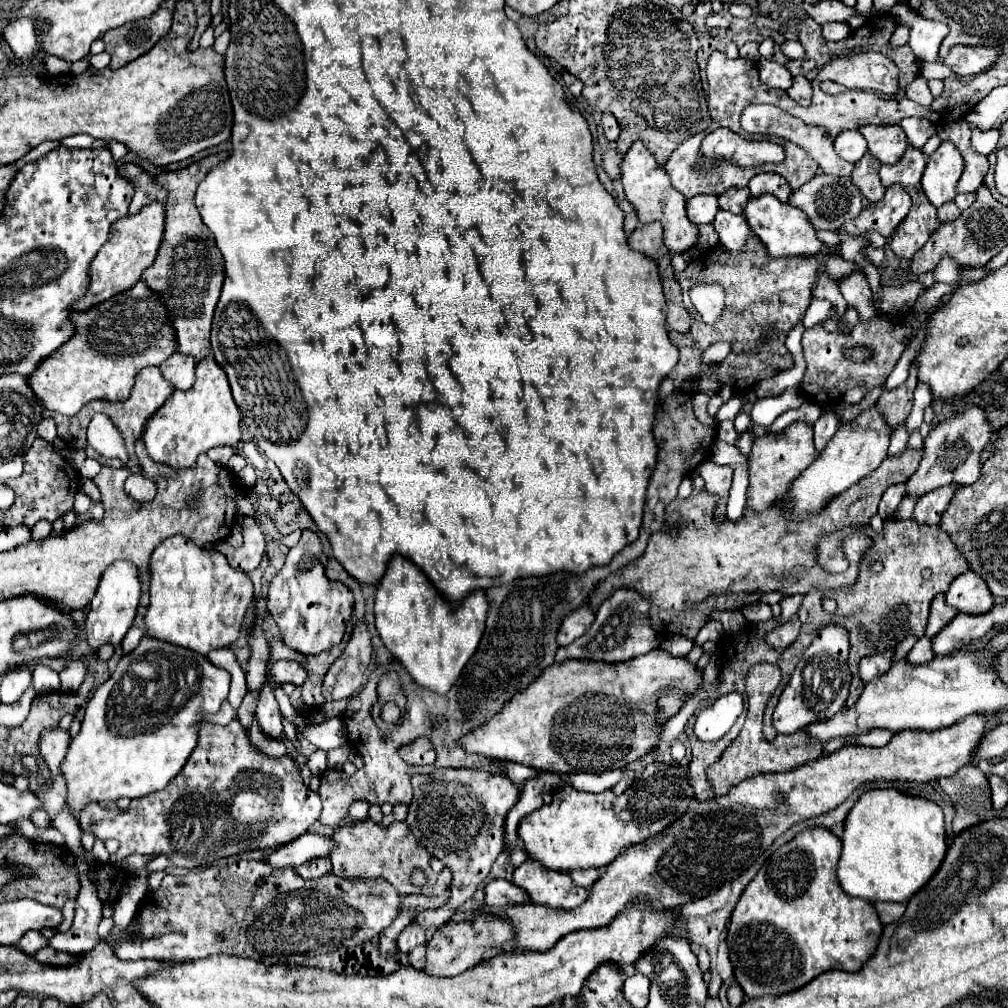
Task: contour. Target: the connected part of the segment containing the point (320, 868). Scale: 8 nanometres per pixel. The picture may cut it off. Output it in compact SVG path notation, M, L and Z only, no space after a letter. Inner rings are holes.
M320 857L320 861L310 861L308 865L296 867L296 873L300 873L300 877L304 877L304 879L316 879L330 871L332 871L332 865L330 865L330 861L324 861L324 857Z

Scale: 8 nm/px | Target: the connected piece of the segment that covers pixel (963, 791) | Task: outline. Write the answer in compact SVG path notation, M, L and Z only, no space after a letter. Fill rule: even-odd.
M964 765L954 777L940 779L940 787L956 807L968 809L968 825L994 817L988 779L976 765Z

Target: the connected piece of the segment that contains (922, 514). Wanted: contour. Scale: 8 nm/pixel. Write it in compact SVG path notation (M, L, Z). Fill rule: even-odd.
M946 485L940 489L934 489L932 493L926 493L920 497L914 509L914 519L918 523L928 523L928 525L938 525L940 515L946 511L952 495L960 489L960 485Z

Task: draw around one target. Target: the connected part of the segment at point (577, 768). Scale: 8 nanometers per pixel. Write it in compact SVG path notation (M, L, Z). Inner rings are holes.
M656 649L648 655L640 655L632 661L620 665L608 663L586 663L586 661L564 661L552 663L544 673L528 685L524 691L516 693L500 713L496 713L488 723L476 727L468 735L464 735L458 743L468 753L478 753L496 759L508 759L514 763L522 763L532 769L544 769L554 773L596 773L602 775L606 771L614 771L618 767L626 767L628 763L640 759L650 747L656 743L660 727L656 727L656 711L658 711L658 691L664 685L672 685L674 689L694 691L702 681L702 671L696 669L684 657L672 657L670 653Z

